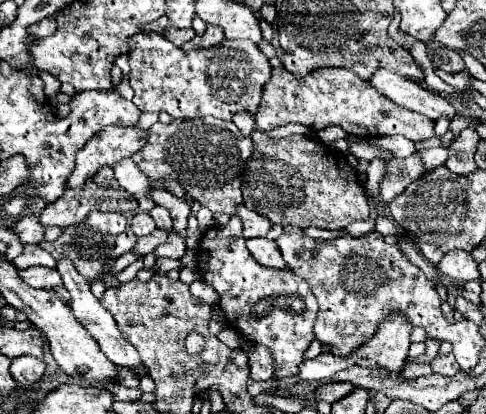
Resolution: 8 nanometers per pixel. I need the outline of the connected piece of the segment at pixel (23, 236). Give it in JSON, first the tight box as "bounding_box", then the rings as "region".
{"bounding_box":[10,216,44,244],"region":[[[24,216],[24,218],[20,218],[16,224],[12,224],[10,230],[18,236],[18,240],[20,240],[22,244],[38,244],[38,242],[44,240],[44,238],[42,238],[44,228],[40,226],[38,216]]]}

